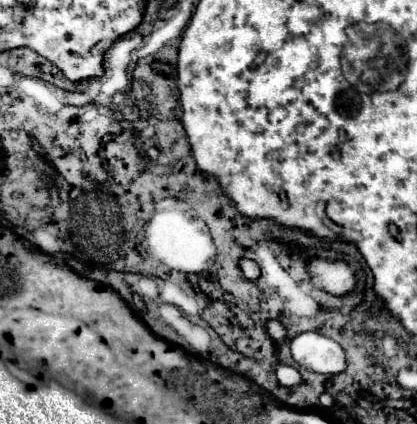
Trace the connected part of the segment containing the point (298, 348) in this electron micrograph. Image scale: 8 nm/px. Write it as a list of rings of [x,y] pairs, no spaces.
[[[300,333],[292,339],[292,357],[298,365],[314,373],[336,375],[346,369],[344,349],[322,333]]]

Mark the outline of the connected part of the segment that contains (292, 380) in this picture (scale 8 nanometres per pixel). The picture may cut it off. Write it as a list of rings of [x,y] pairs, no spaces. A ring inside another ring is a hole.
[[[278,361],[278,363],[276,363],[274,373],[276,373],[276,377],[278,377],[280,385],[284,385],[284,387],[294,387],[294,385],[298,385],[298,383],[302,381],[302,379],[300,379],[298,369],[290,367],[290,365],[284,365],[282,361]]]

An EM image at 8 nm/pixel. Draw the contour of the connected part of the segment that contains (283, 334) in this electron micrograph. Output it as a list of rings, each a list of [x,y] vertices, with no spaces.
[[[276,319],[276,321],[270,321],[270,323],[268,323],[268,335],[274,339],[276,349],[280,349],[280,347],[284,345],[286,337],[288,337],[288,329]]]

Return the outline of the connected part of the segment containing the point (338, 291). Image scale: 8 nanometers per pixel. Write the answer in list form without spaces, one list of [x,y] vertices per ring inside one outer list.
[[[314,257],[306,261],[306,269],[312,275],[316,287],[334,297],[350,295],[356,289],[356,271],[342,259],[328,261],[322,257]]]

